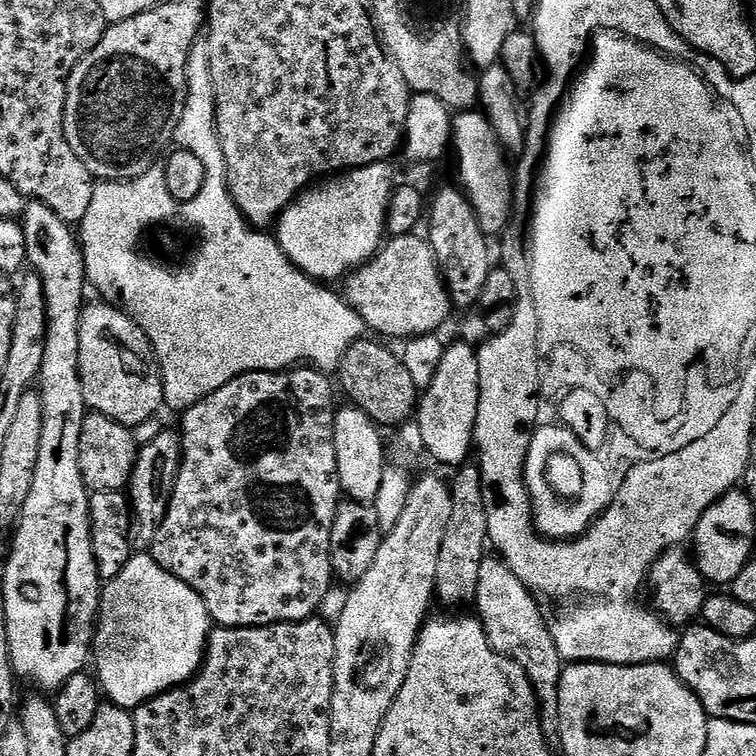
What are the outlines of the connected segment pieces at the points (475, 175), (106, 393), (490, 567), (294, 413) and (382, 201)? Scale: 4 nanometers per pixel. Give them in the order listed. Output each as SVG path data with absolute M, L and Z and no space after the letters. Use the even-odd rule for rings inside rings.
M464 110L452 125L451 147L456 148L456 168L460 171L459 187L472 203L476 220L486 234L503 233L514 212L514 172L504 161L506 150L498 142L487 116L480 110Z
M92 303L85 307L78 330L78 370L82 378L82 394L89 409L106 414L106 418L124 424L127 428L139 429L141 424L147 424L153 419L152 415L159 408L165 407L163 374L150 338L143 332L142 326L119 307Z
M496 554L485 555L482 567L478 569L478 590L474 601L478 619L482 622L492 649L518 662L518 666L522 666L522 670L530 678L536 692L544 736L548 741L556 742L560 738L560 676L564 673L566 664L560 658L549 621L544 621L535 599L537 597L532 589L524 585L504 559Z
M296 366L278 372L244 373L234 378L221 389L214 390L182 412L179 417L180 472L176 485L168 497L168 509L152 539L150 555L174 578L186 582L202 598L208 611L208 619L222 628L261 628L267 624L286 624L293 620L310 620L317 615L320 603L332 588L334 573L330 554L330 534L334 530L334 518L342 503L340 479L336 471L338 462L334 454L334 422L338 404L332 401L332 384L325 373L311 366Z
M385 162L361 168L349 168L346 172L333 174L323 182L301 192L294 203L280 215L278 221L280 248L305 275L317 282L332 282L328 280L340 282L380 251L386 240L388 203L392 200L394 191L392 166L391 163Z

